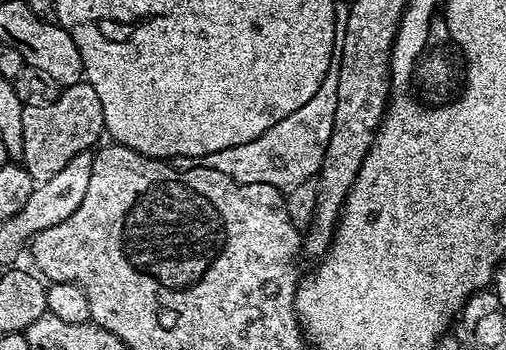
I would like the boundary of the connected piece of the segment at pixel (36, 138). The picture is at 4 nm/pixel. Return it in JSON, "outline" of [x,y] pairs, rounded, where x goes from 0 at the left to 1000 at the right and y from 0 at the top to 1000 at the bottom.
{"outline":[[[172,234],[142,240],[117,269],[117,280],[109,280],[109,291],[85,303],[51,297],[45,314],[45,451],[40,466],[57,489],[67,520],[91,514],[101,509],[101,497],[117,497],[117,486],[125,486],[148,443],[182,426],[184,409],[204,389],[206,377],[208,340],[196,269],[188,269],[188,257]]]}

